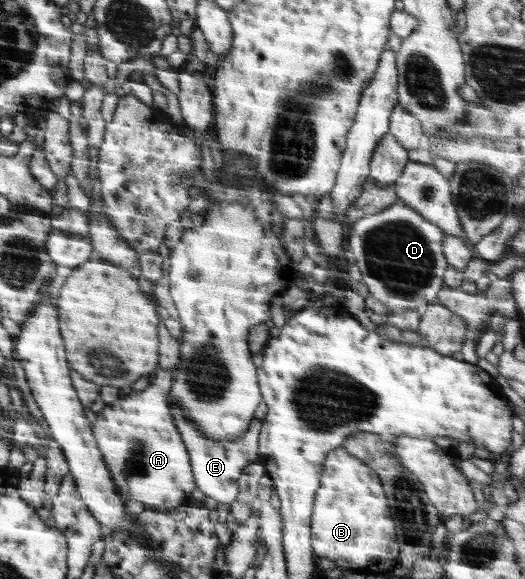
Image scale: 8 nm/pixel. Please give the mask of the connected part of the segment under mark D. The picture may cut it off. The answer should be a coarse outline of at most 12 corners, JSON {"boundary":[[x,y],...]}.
{"boundary":[[397,200],[347,245],[389,310],[438,301],[444,231]]}

